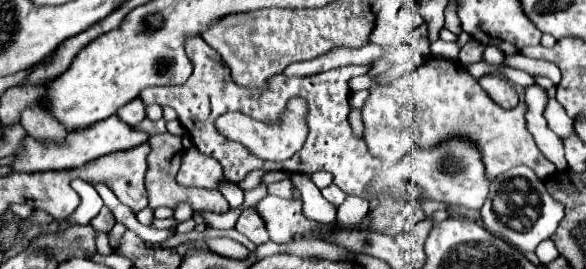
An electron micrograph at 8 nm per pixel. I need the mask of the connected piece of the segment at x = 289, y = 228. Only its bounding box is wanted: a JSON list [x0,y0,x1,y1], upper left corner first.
[253,196,319,242]

